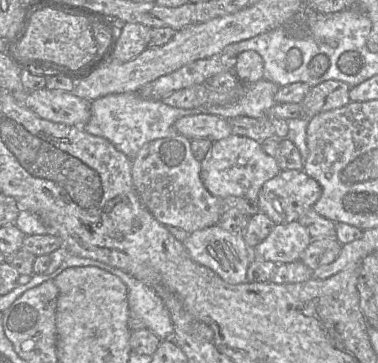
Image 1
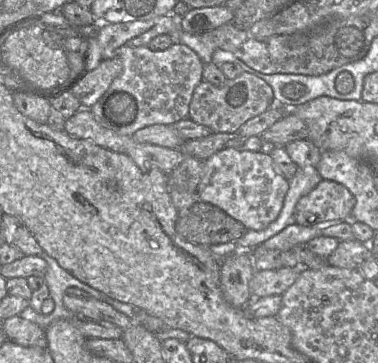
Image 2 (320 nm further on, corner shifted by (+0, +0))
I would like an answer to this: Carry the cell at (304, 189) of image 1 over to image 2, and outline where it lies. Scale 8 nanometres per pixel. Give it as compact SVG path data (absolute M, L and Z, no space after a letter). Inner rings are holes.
M321 180L295 207L296 224L306 227L350 221L355 198L338 182Z

